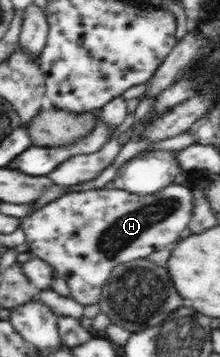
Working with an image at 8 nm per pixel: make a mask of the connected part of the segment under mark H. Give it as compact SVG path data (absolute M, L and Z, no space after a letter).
M171 183L155 194L131 194L126 190L91 189L87 192L65 193L59 200L37 209L33 216L22 217L20 226L24 230L26 244L29 244L33 256L51 265L65 279L70 296L79 304L97 304L102 286L111 276L115 266L124 262L145 259L149 254L177 242L181 232L189 226L193 216L193 193L187 185Z

